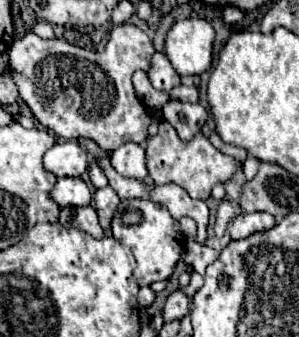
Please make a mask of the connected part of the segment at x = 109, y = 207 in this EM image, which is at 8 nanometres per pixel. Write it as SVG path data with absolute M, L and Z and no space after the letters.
M103 187L103 189L97 189L93 201L95 201L95 211L99 215L99 223L105 231L105 235L109 237L111 235L109 223L111 223L111 217L113 217L113 213L115 213L121 199L117 197L117 193L111 187Z

